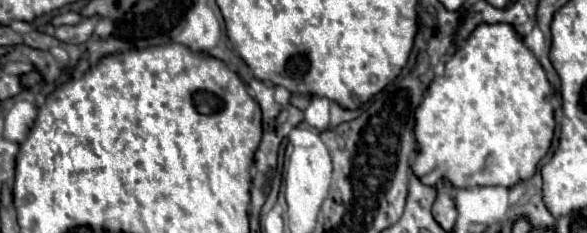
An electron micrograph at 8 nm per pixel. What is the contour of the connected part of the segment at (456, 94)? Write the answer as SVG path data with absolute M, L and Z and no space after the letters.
M482 23L476 27L466 43L456 49L446 63L444 75L434 77L424 101L416 109L416 141L420 145L418 157L412 165L416 177L424 177L424 183L436 185L446 179L438 168L451 173L454 187L476 185L502 185L512 187L520 179L528 179L536 173L538 161L546 155L554 135L554 109L550 103L552 85L534 53L524 41L508 27L508 23Z

